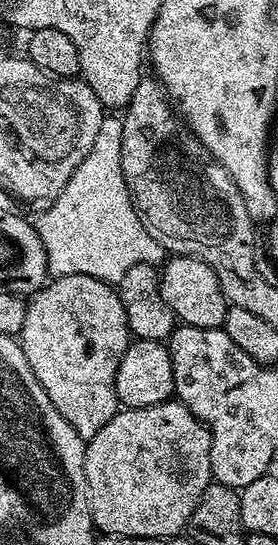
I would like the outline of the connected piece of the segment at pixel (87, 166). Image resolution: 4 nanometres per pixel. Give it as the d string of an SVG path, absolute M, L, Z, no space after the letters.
M105 116L97 128L97 140L89 148L89 156L77 164L77 172L69 176L69 184L50 203L39 222L34 223L47 253L47 269L52 275L93 276L102 282L117 284L133 264L164 261L163 245L145 232L145 224L135 211L125 176L121 172L121 132L119 116Z

